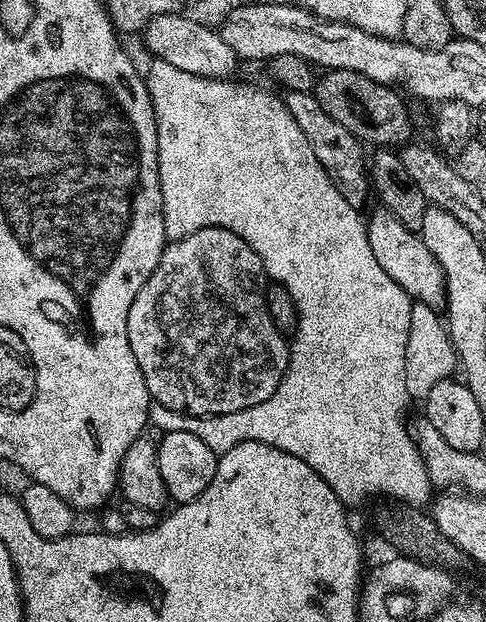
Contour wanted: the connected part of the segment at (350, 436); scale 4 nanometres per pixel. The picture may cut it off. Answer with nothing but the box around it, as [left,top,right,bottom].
[148,61,434,505]

